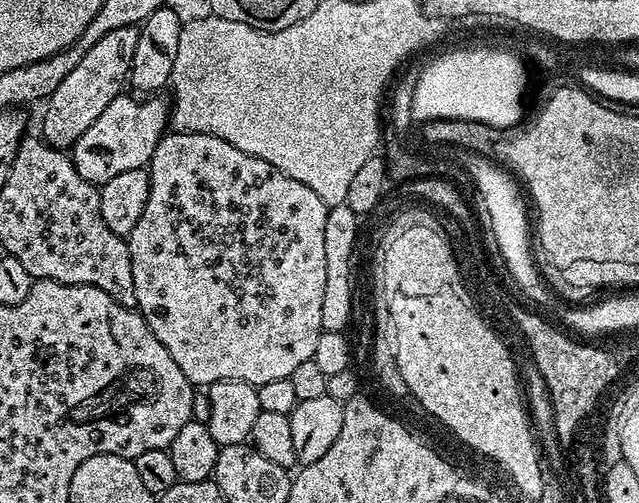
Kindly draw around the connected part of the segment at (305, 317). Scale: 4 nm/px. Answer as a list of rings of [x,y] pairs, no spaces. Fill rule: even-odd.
[[[165,133],[163,140],[154,148],[154,156],[148,171],[148,199],[146,208],[138,224],[126,236],[130,252],[130,272],[134,272],[135,309],[146,320],[150,332],[162,340],[162,348],[170,352],[174,364],[182,368],[182,376],[196,388],[207,388],[222,380],[242,380],[258,387],[270,384],[270,380],[288,378],[298,368],[314,356],[314,347],[318,345],[318,336],[324,333],[322,328],[322,296],[326,293],[326,216],[330,207],[313,192],[306,188],[302,180],[286,176],[274,164],[218,140],[218,136],[205,134]]]

